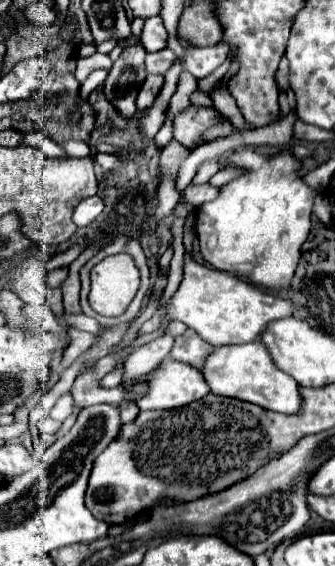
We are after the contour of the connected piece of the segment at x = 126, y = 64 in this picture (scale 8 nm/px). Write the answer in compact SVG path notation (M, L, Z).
M128 44L120 58L114 62L106 82L104 82L104 96L126 116L132 118L136 112L136 96L146 80L148 72L144 66L146 50L138 44Z

